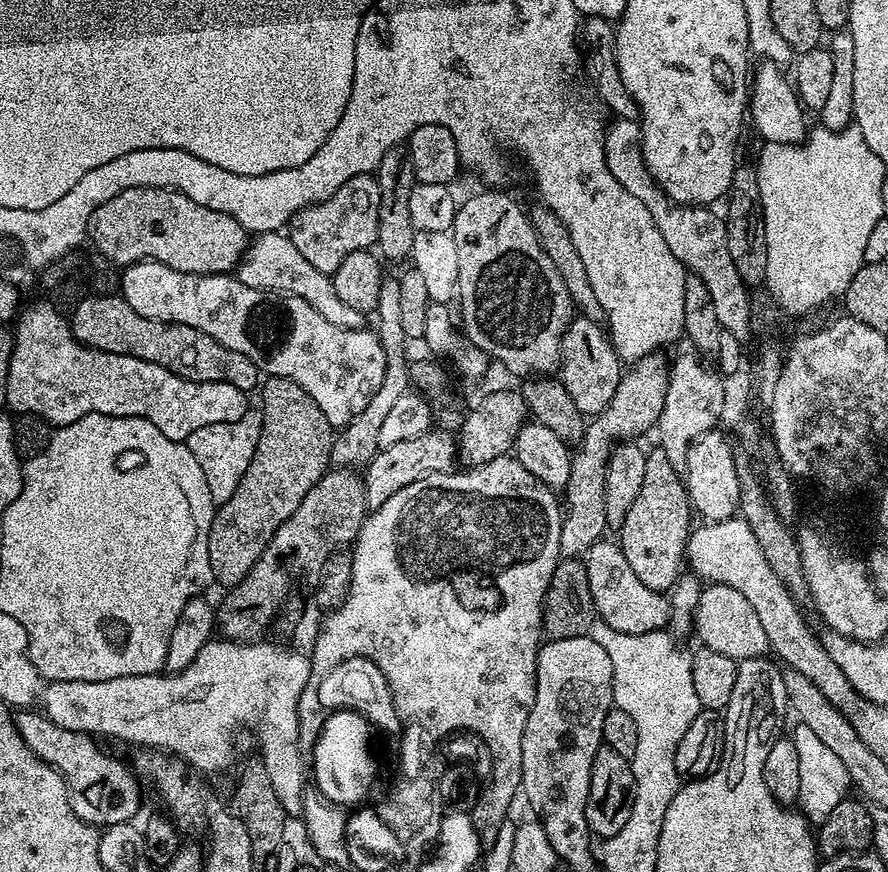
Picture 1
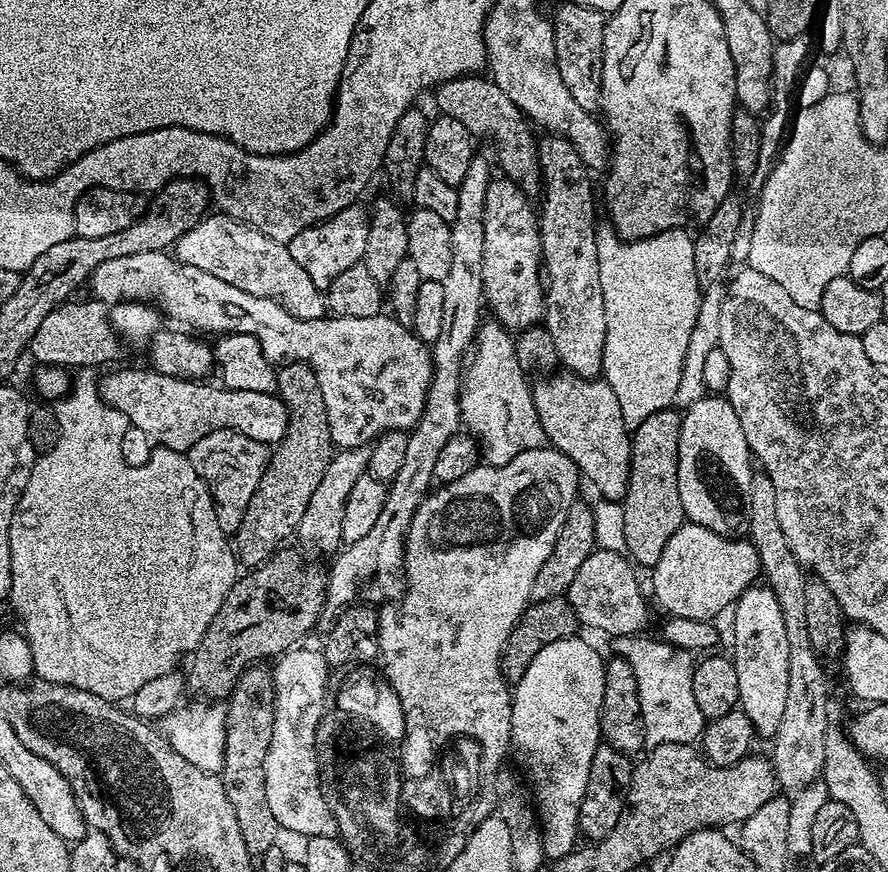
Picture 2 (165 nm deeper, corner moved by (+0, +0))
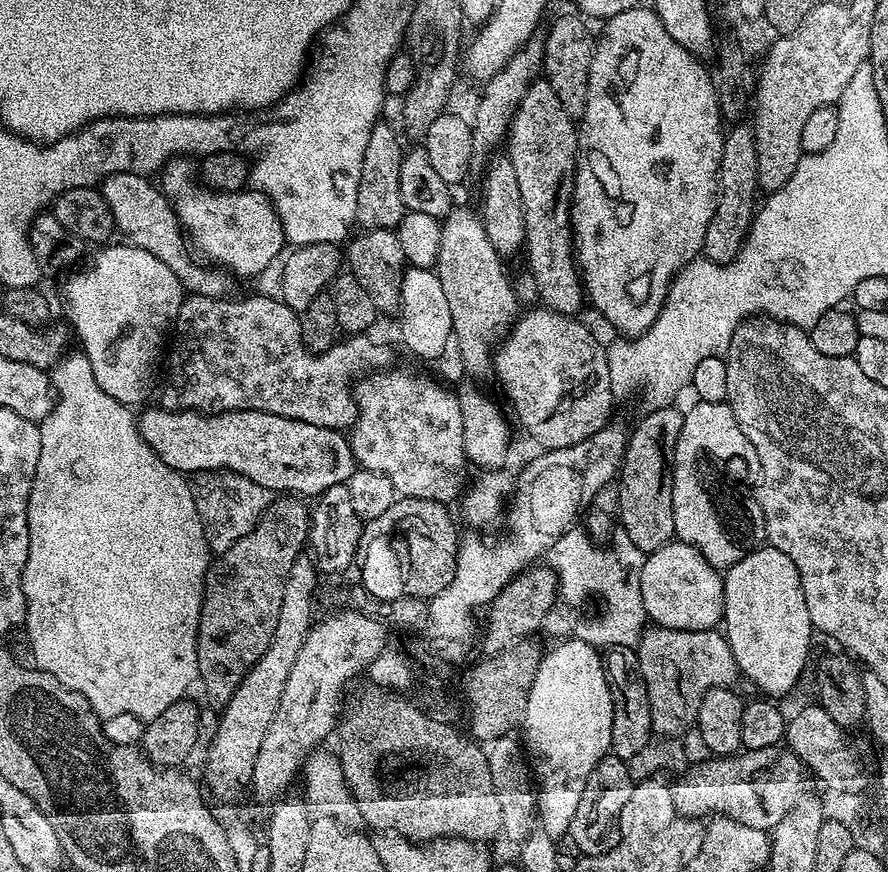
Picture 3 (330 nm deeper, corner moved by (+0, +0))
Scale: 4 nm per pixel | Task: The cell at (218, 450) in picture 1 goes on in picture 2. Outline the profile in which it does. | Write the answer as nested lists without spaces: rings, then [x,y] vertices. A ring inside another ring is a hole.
[[[223,428],[203,435],[188,449],[186,455],[211,494],[218,526],[222,527],[224,532],[235,533],[241,525],[246,506],[249,505],[250,498],[261,481],[270,455],[269,447],[252,438],[246,438],[240,432]]]

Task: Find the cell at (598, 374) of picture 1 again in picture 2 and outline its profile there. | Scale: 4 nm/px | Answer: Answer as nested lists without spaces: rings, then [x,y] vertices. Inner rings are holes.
[[[548,134],[539,141],[539,157],[540,157],[540,178],[542,181],[542,195],[540,204],[538,202],[538,223],[540,225],[540,258],[542,261],[542,276],[546,281],[544,289],[544,319],[542,324],[548,329],[550,338],[553,339],[554,349],[557,350],[557,358],[559,363],[563,365],[567,371],[573,372],[576,376],[586,376],[596,378],[603,373],[604,370],[604,347],[606,346],[606,302],[602,302],[602,282],[598,278],[598,250],[596,242],[596,230],[598,227],[596,220],[596,210],[592,206],[592,180],[589,168],[584,165],[582,158],[578,158],[578,154],[570,142],[566,138],[555,134]]]

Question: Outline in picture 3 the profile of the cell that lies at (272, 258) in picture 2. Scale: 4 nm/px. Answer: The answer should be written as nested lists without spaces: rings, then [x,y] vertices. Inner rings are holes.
[[[119,172],[107,176],[102,182],[102,191],[106,198],[106,206],[110,206],[110,214],[116,223],[115,231],[121,232],[123,239],[135,248],[154,254],[180,279],[189,293],[198,296],[227,297],[234,283],[233,277],[227,271],[216,266],[195,264],[188,257],[189,245],[186,243],[186,233],[176,217],[172,204],[165,199],[163,191],[147,176],[139,176],[133,172]],[[156,187],[156,188],[155,188]],[[185,244],[185,245],[184,245]],[[208,267],[208,268],[203,268]]]

